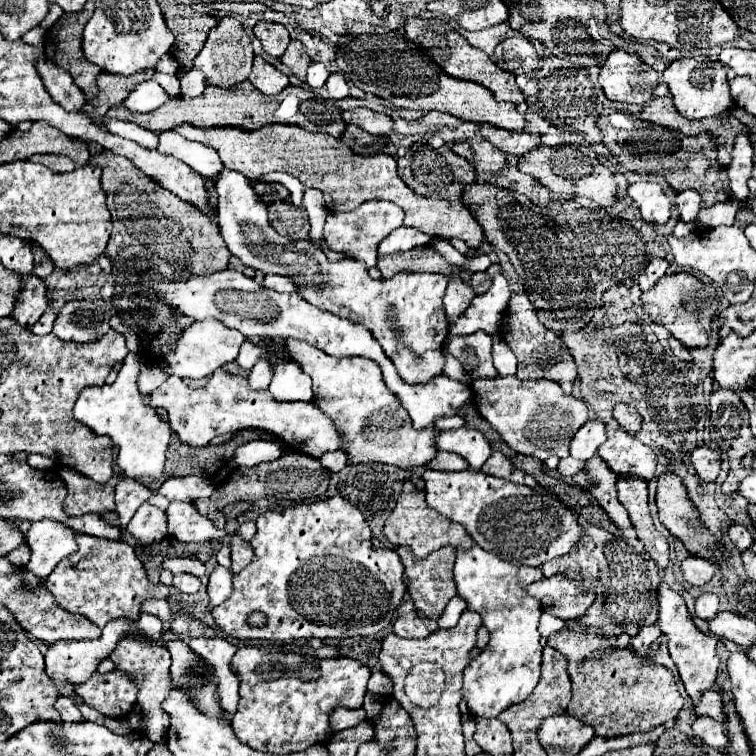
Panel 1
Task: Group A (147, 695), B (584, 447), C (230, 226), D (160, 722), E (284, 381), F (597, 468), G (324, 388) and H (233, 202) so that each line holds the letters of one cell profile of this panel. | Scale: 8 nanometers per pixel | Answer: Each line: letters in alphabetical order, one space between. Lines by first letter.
A D
B
C H
E
F
G

